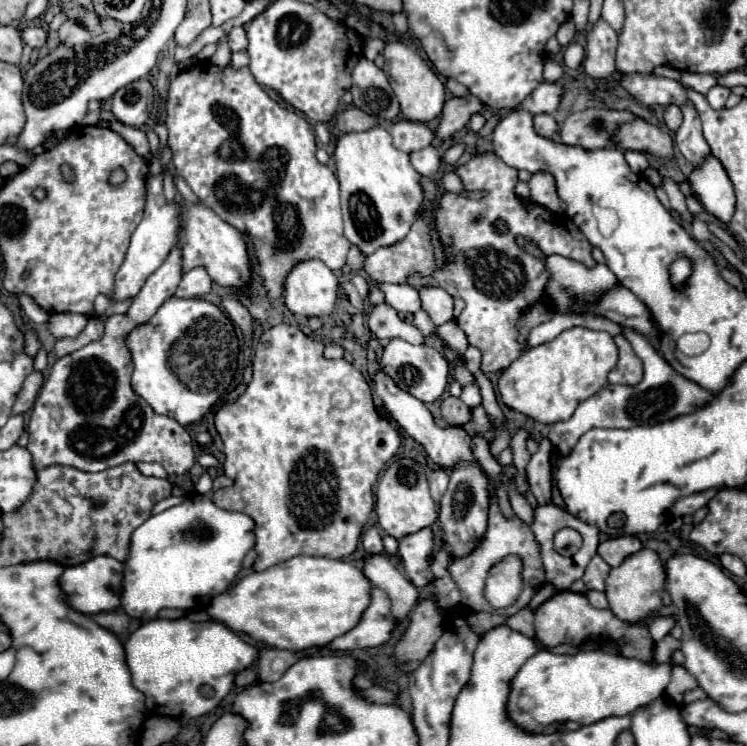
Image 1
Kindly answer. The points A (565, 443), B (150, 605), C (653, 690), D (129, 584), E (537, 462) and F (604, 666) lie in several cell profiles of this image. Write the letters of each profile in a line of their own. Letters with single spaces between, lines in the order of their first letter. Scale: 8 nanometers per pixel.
A
B D
C F
E

